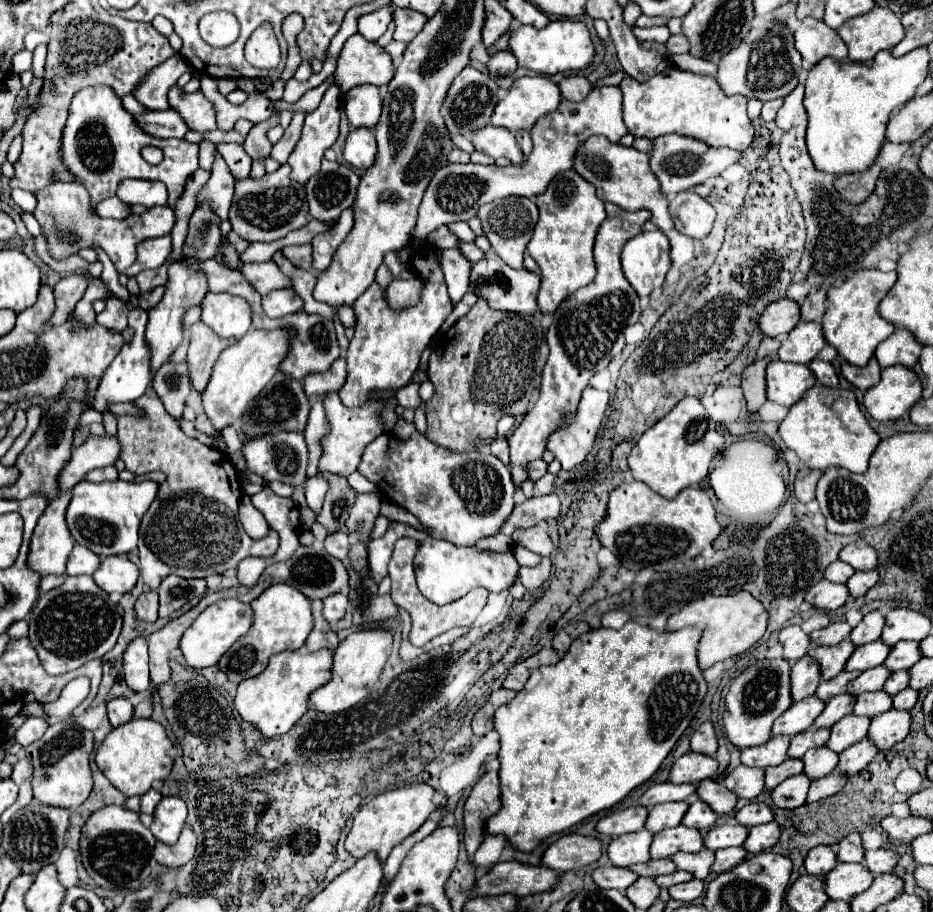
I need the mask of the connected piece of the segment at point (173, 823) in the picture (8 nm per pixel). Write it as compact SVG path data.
M163 798L153 812L151 832L163 844L175 844L187 818L187 804L181 798Z

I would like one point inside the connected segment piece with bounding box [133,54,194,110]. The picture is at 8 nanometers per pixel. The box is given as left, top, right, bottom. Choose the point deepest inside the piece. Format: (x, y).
(152, 91)

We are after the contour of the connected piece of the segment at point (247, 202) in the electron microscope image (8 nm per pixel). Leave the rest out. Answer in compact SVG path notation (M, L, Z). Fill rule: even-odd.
M283 164L279 170L265 174L263 178L251 180L243 178L235 182L233 204L229 210L229 222L233 232L237 232L247 242L273 242L285 238L291 230L303 228L309 222L309 206L305 188L289 178L289 164Z

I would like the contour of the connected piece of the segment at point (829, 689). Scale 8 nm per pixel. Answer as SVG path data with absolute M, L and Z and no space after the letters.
M841 672L839 676L835 676L835 680L827 680L827 682L823 680L823 682L819 684L815 696L817 696L819 700L823 700L823 702L829 702L833 696L841 694L843 688L847 686L847 682L855 680L855 676L859 676L859 672Z

